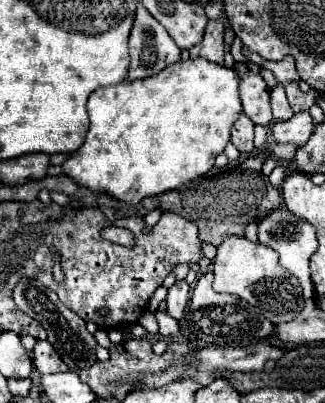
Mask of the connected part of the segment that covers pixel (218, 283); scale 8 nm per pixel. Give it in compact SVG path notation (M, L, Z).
M229 236L217 248L211 270L215 274L213 290L243 298L251 306L259 308L261 314L275 326L293 320L303 308L303 290L299 280L279 266L277 252L273 252L269 246L263 246L259 242L253 244L247 238Z

